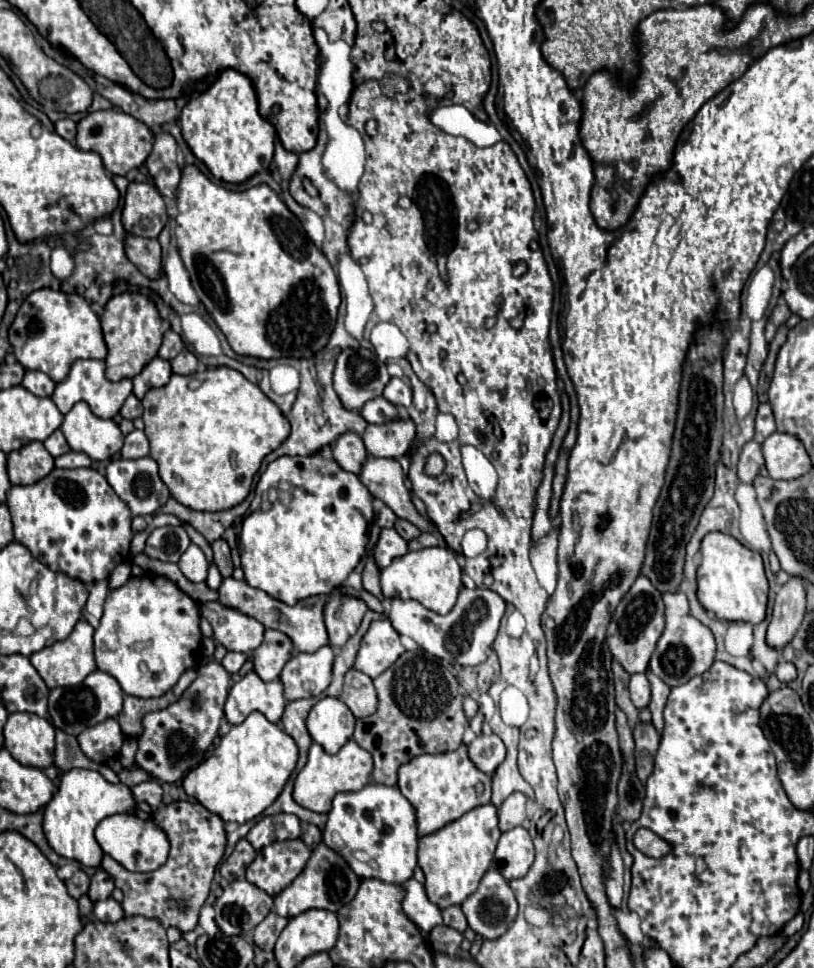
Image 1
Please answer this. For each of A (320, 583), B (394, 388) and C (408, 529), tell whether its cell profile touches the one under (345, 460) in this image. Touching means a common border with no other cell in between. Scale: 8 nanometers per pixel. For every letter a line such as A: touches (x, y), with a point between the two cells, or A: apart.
A: touches (343, 468)
B: apart
C: apart

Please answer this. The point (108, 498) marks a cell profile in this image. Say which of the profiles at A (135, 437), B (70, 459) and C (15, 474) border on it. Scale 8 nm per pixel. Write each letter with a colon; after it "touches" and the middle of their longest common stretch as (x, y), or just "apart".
A: apart
B: touches (73, 468)
C: touches (35, 482)

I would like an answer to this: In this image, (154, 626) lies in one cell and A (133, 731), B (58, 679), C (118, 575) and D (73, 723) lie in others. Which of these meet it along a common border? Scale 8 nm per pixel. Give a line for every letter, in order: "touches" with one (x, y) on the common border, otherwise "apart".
A: touches (165, 692)
B: touches (93, 650)
C: touches (122, 585)
D: touches (114, 678)

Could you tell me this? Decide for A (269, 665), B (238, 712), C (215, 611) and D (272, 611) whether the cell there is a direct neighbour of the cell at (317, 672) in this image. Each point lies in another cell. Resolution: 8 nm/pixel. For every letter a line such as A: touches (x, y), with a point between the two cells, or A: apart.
A: touches (285, 664)
B: touches (282, 688)
C: apart
D: touches (314, 651)

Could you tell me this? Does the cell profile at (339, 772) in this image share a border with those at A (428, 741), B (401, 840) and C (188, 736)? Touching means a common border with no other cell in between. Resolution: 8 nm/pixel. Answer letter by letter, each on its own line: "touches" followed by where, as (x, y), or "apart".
A: touches (370, 756)
B: touches (346, 792)
C: apart

